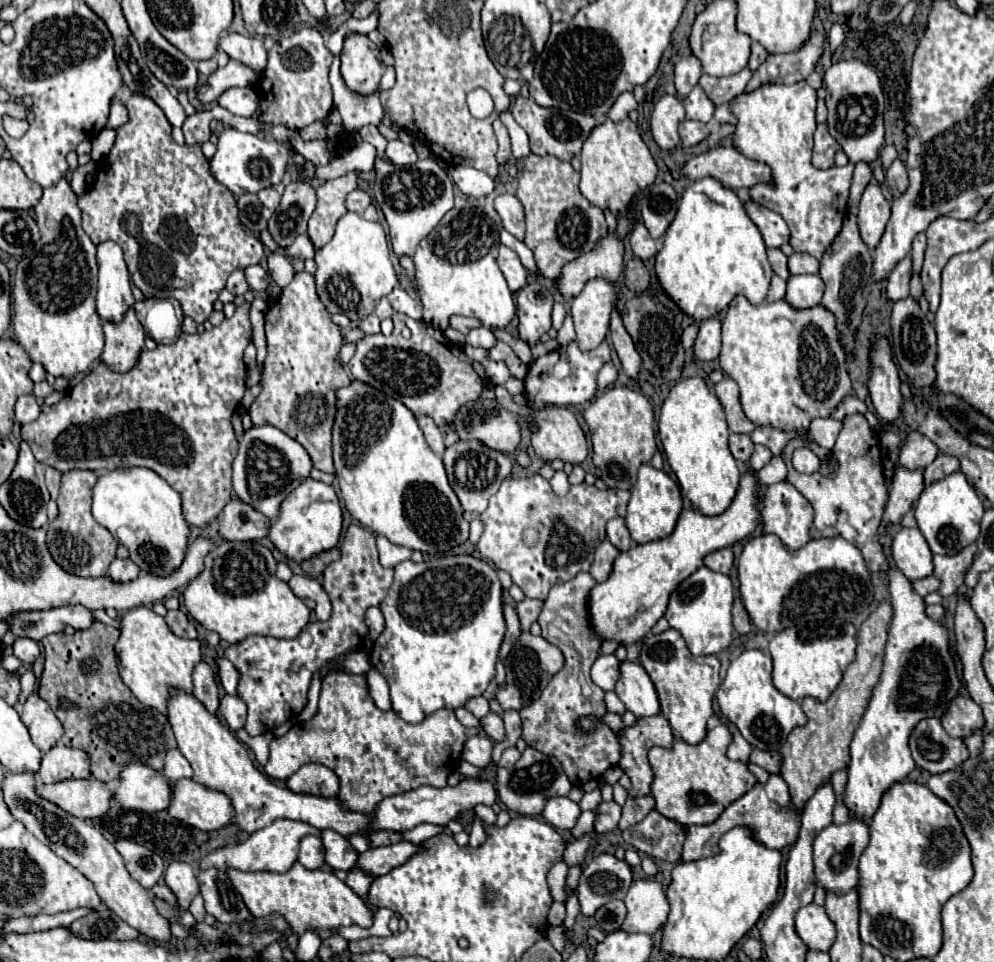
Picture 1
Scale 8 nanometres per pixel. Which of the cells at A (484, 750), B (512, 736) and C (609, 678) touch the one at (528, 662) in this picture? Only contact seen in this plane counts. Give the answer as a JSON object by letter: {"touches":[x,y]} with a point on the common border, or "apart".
{"A":"apart","B":{"touches":[512,709]},"C":"apart"}

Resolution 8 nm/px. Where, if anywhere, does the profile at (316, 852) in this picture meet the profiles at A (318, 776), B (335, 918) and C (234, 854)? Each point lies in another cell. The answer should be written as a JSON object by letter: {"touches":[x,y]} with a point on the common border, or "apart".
{"A":"apart","B":{"touches":[306,867]},"C":{"touches":[300,842]}}

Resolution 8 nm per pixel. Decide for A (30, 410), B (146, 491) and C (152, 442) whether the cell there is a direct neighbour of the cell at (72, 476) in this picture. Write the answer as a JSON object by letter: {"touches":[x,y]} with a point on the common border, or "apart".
{"A":"apart","B":{"touches":[94,518]},"C":{"touches":[80,469]}}

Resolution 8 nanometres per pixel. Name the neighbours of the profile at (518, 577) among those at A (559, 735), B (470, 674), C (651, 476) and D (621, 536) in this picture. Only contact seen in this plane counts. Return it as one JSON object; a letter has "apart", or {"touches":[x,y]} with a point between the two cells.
{"A":{"touches":[564,582]},"B":{"touches":[487,561]},"C":{"touches":[627,503]},"D":{"touches":[608,520]}}

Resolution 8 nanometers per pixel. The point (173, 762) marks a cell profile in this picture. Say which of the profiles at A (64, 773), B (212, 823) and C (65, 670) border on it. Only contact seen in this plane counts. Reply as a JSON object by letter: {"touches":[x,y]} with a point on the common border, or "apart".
{"A":"apart","B":{"touches":[181,779]},"C":{"touches":[165,757]}}

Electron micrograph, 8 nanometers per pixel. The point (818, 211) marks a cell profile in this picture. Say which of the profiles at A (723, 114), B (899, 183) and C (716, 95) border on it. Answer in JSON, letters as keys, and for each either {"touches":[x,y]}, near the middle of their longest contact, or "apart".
{"A":{"touches":[733,113]},"B":"apart","C":{"touches":[736,96]}}

